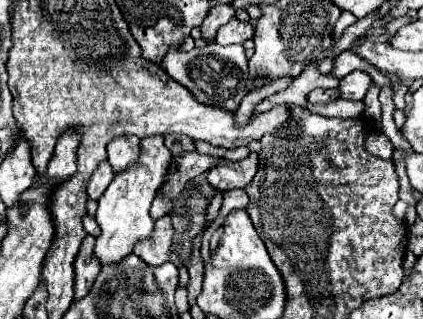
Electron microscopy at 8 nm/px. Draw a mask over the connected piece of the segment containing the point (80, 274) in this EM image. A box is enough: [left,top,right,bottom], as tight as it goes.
[75,235,101,299]

